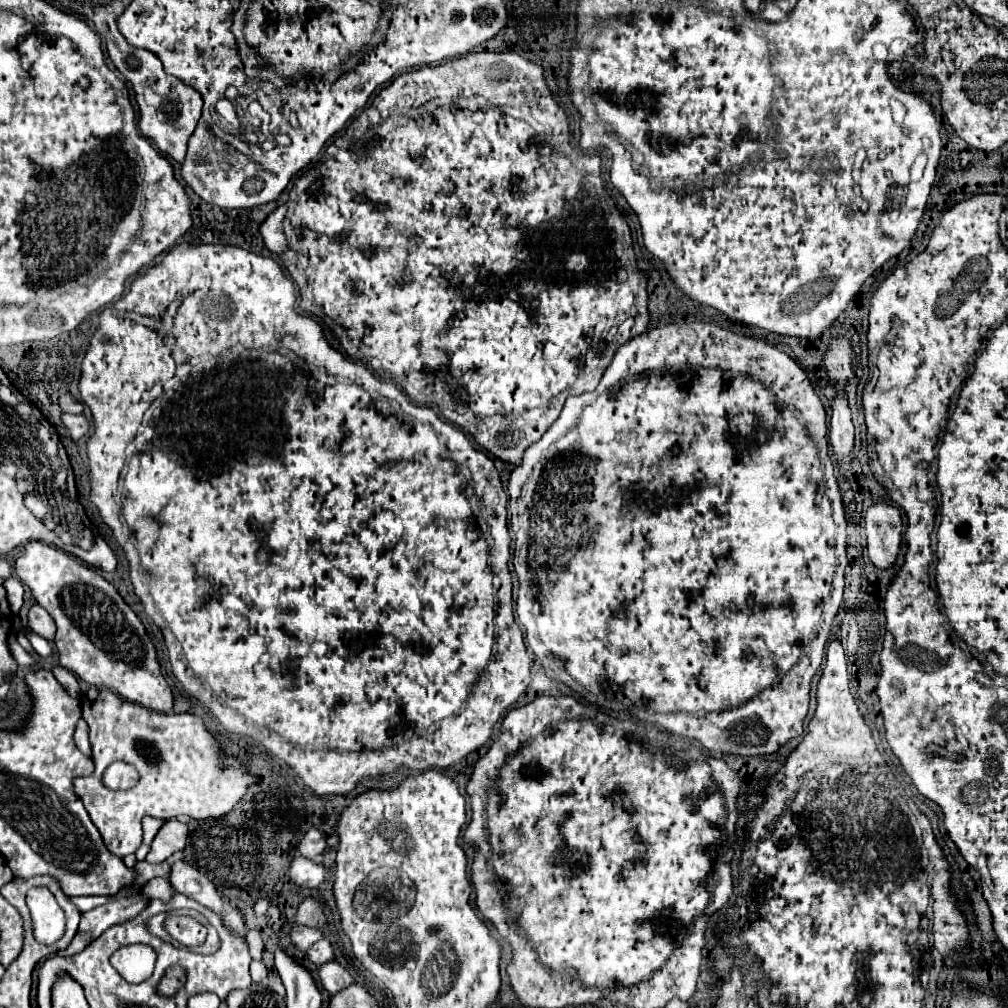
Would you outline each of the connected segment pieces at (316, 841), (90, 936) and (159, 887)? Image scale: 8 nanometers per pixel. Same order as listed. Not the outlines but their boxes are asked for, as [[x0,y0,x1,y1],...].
[[299,828,327,858],[59,898,149,956],[143,878,175,902]]

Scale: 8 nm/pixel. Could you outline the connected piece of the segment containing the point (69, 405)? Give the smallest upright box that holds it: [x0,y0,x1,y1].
[59,394,85,414]

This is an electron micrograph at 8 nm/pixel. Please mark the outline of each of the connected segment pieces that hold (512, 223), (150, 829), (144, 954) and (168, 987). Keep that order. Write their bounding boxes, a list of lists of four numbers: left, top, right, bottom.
[[261,52,649,464],[143,816,165,844],[111,946,155,984],[157,968,185,996]]

